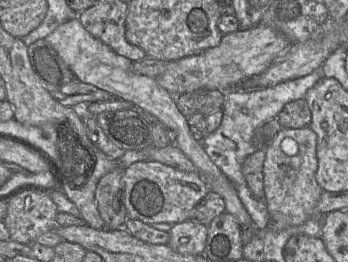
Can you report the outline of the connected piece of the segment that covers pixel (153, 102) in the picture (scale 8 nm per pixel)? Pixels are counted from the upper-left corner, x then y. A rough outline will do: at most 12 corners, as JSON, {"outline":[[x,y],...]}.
{"outline":[[78,17],[44,39],[80,82],[134,103],[176,134],[242,229],[254,225],[233,183],[156,78],[92,36]]}

